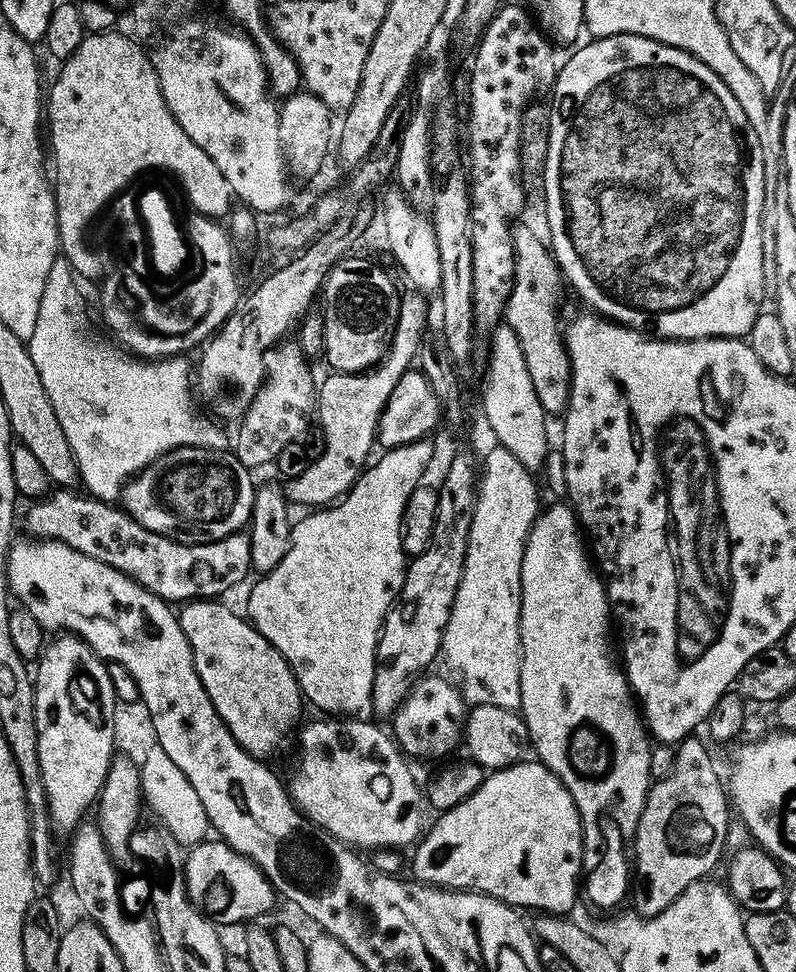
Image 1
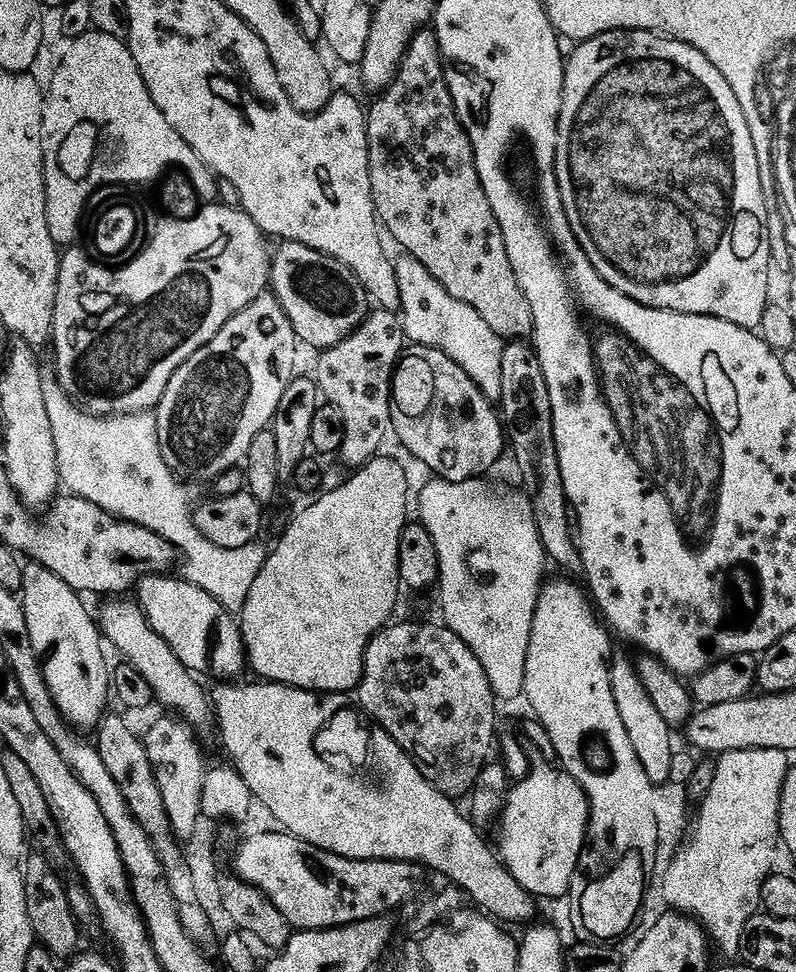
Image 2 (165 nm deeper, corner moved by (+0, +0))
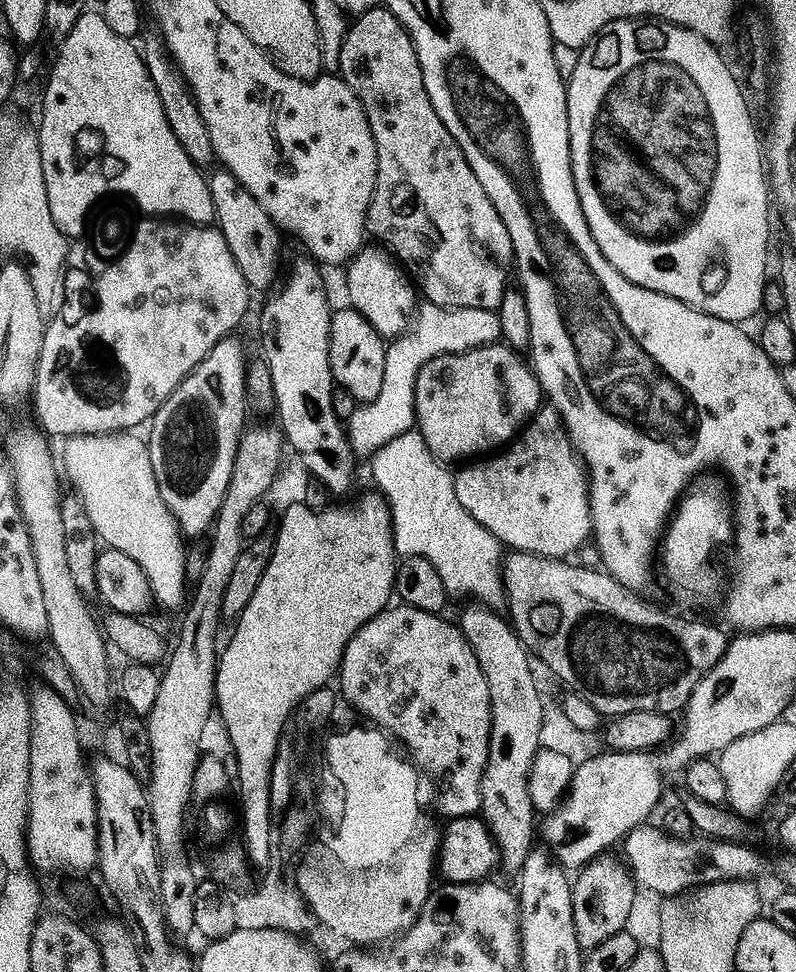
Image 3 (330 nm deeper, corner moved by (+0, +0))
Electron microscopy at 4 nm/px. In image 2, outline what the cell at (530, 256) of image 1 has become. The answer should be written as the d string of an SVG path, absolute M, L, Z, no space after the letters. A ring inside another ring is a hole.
M421 27L413 34L396 75L373 100L376 101L366 108L368 173L372 205L376 207L376 218L383 231L387 235L389 232L407 255L418 258L454 298L474 306L494 334L502 338L531 337L530 302L526 302L526 294L522 294L522 286L518 286L510 258L506 258L506 242L502 242L502 230L494 218L494 210L490 210L474 166L470 138L452 108L436 34L431 27Z

